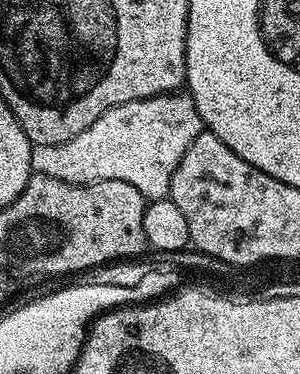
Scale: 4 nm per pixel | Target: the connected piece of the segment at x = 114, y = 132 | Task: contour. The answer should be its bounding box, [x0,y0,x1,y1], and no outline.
[31,94,204,200]

